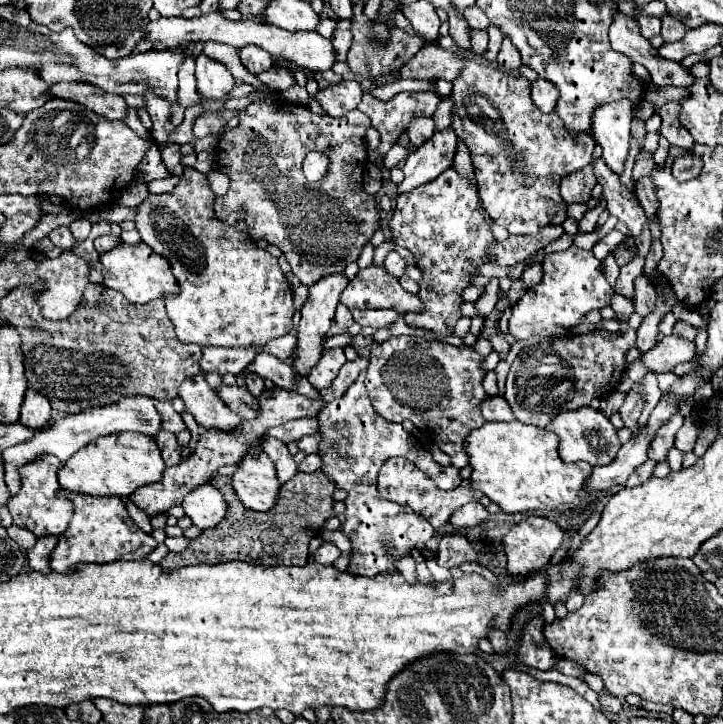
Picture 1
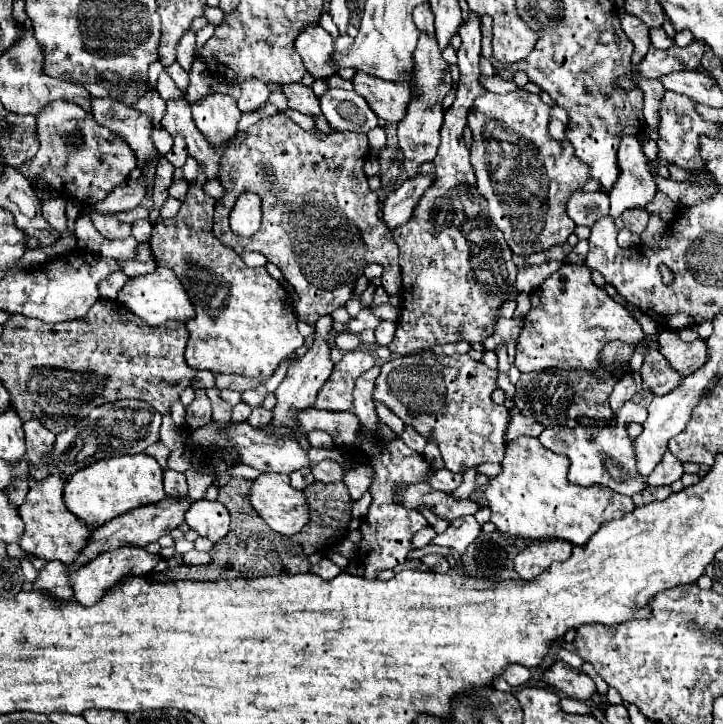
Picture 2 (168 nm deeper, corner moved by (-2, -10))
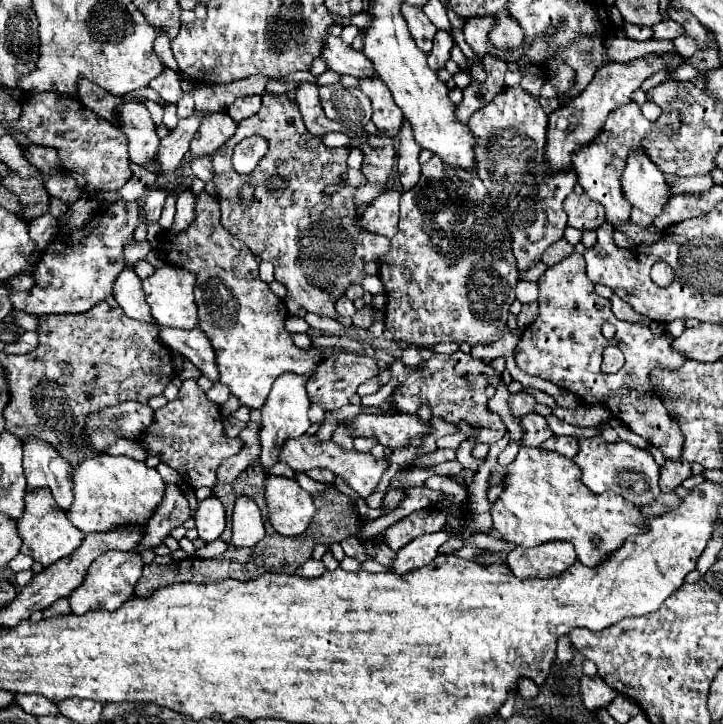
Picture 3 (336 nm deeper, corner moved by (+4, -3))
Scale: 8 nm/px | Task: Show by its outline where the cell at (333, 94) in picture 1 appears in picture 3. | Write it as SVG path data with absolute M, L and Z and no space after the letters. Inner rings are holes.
M341 83L319 87L323 111L333 121L349 121L349 127L363 129L371 121L371 101L361 89L345 89Z

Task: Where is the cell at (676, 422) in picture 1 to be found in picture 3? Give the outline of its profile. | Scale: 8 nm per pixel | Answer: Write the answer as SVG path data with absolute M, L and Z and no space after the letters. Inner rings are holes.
M667 461L661 467L661 477L659 477L659 487L663 493L675 491L687 477L691 477L691 463L681 461L681 463L671 463Z

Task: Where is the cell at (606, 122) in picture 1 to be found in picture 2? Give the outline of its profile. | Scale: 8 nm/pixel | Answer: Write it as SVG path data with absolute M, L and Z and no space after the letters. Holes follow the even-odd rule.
M621 136L617 162L619 176L609 192L609 216L613 218L621 216L621 212L627 208L645 208L645 204L651 202L657 192L655 180L647 170L647 158L635 136Z

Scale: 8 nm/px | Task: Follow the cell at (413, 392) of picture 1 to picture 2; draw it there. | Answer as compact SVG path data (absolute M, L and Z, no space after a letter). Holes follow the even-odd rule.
M423 350L423 352L417 352L417 354L405 354L405 356L393 356L391 360L387 360L383 366L381 366L381 374L377 378L377 384L375 384L375 390L373 390L373 398L381 404L385 404L395 416L399 416L405 424L413 426L427 442L435 442L443 460L445 460L445 468L451 470L451 472L459 472L463 474L465 470L469 468L475 468L483 462L501 462L503 458L503 452L505 452L505 426L507 426L507 420L509 420L509 412L505 406L499 406L491 400L491 392L495 390L495 380L497 380L497 370L491 370L487 368L483 362L477 362L473 360L471 356L467 354L453 354L453 356L443 356L443 354L433 354L431 350Z

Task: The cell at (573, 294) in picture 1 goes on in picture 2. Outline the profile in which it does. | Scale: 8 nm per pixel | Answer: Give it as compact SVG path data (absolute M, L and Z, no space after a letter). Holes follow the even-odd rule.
M563 264L553 272L537 292L531 294L531 310L525 316L525 326L519 334L515 364L521 372L543 368L595 368L605 342L623 340L639 342L645 334L641 324L625 312L603 288L591 280L591 270L585 264Z

